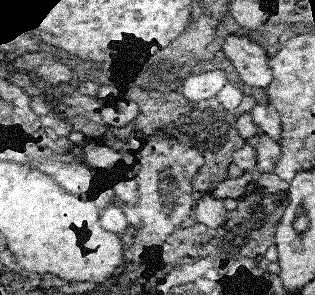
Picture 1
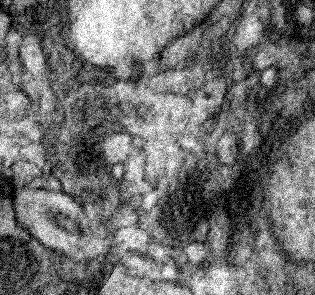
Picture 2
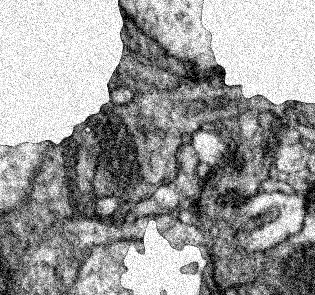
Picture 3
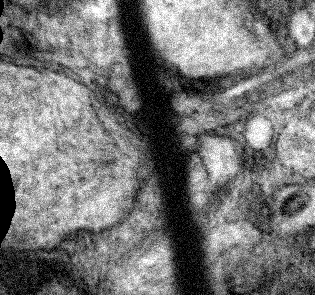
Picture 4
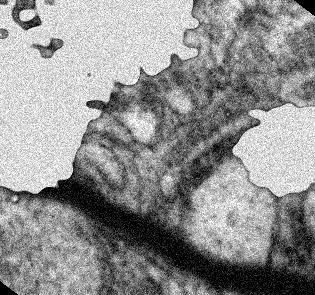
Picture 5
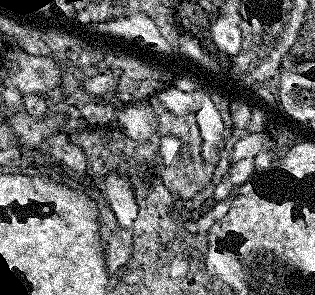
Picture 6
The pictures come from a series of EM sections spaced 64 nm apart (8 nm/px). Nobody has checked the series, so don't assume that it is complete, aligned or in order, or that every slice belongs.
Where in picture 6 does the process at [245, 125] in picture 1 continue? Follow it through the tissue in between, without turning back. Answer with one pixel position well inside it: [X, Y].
[240, 172]

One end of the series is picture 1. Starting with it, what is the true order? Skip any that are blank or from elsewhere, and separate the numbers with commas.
1, 2, 3, 5, 4, 6

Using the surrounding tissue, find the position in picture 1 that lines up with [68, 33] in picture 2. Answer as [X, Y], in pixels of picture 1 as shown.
[105, 287]

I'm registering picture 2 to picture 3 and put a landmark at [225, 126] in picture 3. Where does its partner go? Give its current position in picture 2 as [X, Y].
[97, 126]

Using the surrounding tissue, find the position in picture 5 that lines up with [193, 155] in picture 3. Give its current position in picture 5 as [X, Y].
[124, 131]

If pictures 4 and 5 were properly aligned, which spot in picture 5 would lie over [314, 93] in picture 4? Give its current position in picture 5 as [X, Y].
[236, 78]

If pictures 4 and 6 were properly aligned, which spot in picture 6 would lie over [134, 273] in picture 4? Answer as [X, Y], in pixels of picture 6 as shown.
[172, 286]

